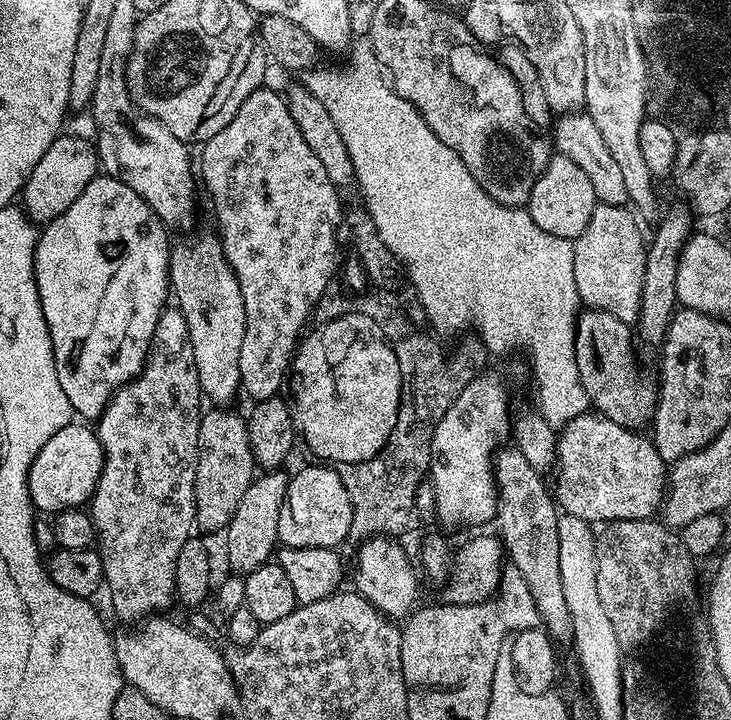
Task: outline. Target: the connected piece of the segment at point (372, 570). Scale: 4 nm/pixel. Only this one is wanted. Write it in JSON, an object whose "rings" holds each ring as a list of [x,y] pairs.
{"rings":[[[373,536],[361,543],[360,565],[356,568],[355,591],[364,596],[379,612],[400,622],[412,615],[420,596],[420,580],[412,569],[412,560],[404,553],[403,543],[386,536]]]}

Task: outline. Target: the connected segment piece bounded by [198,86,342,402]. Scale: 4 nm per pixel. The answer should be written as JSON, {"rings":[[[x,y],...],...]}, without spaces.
{"rings":[[[257,86],[250,94],[250,98],[246,98],[246,102],[242,102],[242,106],[238,106],[238,114],[234,114],[234,118],[230,118],[230,122],[226,126],[222,126],[222,130],[218,130],[218,134],[214,134],[214,138],[203,141],[201,148],[204,149],[200,152],[200,160],[198,156],[198,176],[203,187],[205,184],[209,194],[212,195],[212,204],[216,207],[216,220],[220,223],[218,235],[222,242],[222,250],[238,278],[238,286],[242,290],[242,302],[246,306],[246,338],[242,338],[242,358],[238,358],[240,386],[245,393],[248,391],[253,396],[253,401],[268,400],[281,391],[279,388],[283,384],[285,387],[286,377],[289,375],[298,341],[305,331],[304,323],[307,322],[308,315],[312,312],[312,304],[318,303],[323,298],[324,291],[327,290],[328,283],[332,280],[332,275],[335,272],[337,275],[336,231],[342,228],[340,196],[336,193],[339,191],[337,185],[333,184],[330,174],[318,162],[318,154],[314,154],[314,150],[310,150],[306,138],[302,138],[302,130],[298,130],[298,122],[294,122],[294,118],[290,118],[287,99],[280,92],[271,92],[269,88],[263,86]]]}

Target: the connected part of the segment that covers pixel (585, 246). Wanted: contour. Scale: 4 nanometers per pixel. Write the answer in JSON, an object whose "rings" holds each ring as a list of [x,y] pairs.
{"rings":[[[597,203],[586,230],[574,242],[574,286],[578,286],[581,305],[588,310],[597,308],[614,314],[614,318],[630,326],[640,317],[642,280],[648,257],[646,236],[644,240],[639,222],[631,207]]]}

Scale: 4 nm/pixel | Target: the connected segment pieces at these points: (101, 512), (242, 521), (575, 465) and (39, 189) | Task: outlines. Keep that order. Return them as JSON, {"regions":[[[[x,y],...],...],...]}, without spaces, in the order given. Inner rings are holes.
{"regions":[[[[165,307],[164,313],[158,318],[158,326],[152,335],[152,341],[148,347],[148,361],[144,364],[144,369],[135,376],[131,382],[124,384],[115,392],[108,404],[104,408],[104,413],[99,420],[95,421],[94,434],[100,439],[103,455],[100,466],[100,477],[92,489],[90,501],[90,515],[96,527],[98,537],[98,551],[104,563],[104,584],[108,592],[112,595],[112,608],[124,620],[134,620],[140,622],[145,617],[153,615],[157,610],[164,610],[168,603],[174,600],[175,588],[175,563],[178,560],[178,552],[182,549],[182,544],[193,535],[196,522],[196,459],[200,453],[198,446],[198,430],[200,429],[200,418],[202,415],[202,393],[198,374],[194,366],[194,354],[188,341],[188,327],[186,318],[180,313],[179,307]]],[[[268,470],[257,475],[252,484],[242,494],[242,502],[238,502],[238,510],[234,510],[234,518],[228,524],[228,564],[233,573],[247,574],[273,559],[278,548],[278,514],[282,510],[284,495],[288,489],[289,473],[284,470]]],[[[599,414],[571,420],[556,442],[554,499],[559,511],[589,522],[653,519],[666,495],[666,462],[651,439],[640,435]]],[[[57,135],[55,142],[38,158],[38,166],[28,176],[28,181],[24,183],[22,193],[23,211],[29,220],[33,222],[47,222],[58,218],[90,186],[90,182],[98,174],[98,157],[96,149],[91,139],[83,140],[80,136]]]]}

